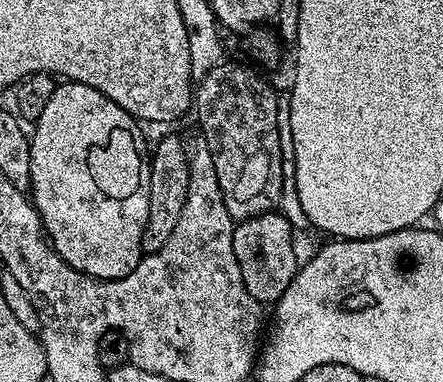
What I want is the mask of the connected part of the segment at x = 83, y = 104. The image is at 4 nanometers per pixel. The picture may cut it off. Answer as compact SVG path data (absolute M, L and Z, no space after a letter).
M65 81L53 90L43 115L31 129L31 200L53 250L75 271L114 281L131 271L142 259L141 240L147 223L149 163L151 149L145 146L142 126L107 95L78 81Z

